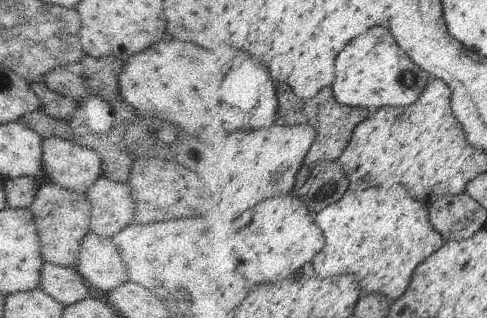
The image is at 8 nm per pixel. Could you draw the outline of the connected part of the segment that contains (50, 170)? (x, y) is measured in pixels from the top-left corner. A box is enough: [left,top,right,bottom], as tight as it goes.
[41,139,103,194]

